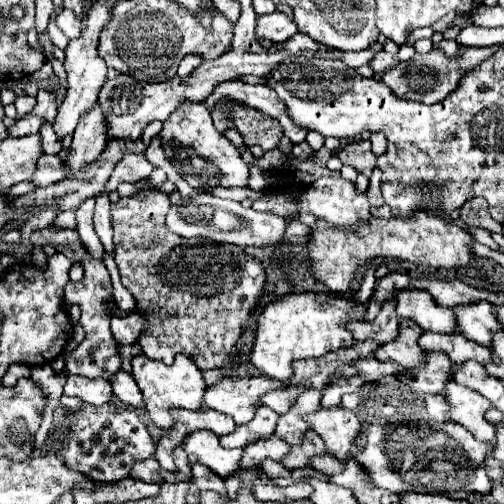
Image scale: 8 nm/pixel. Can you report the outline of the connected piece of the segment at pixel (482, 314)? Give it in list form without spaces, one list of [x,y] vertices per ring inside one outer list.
[[[488,302],[462,304],[452,310],[456,312],[456,320],[460,322],[460,332],[482,346],[490,346],[490,334],[502,328],[496,316],[492,314],[492,304]]]

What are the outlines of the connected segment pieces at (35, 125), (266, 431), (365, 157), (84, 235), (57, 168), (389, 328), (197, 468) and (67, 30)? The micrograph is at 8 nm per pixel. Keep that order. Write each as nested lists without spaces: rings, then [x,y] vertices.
[[[24,116],[24,118],[18,118],[14,122],[14,126],[8,128],[8,136],[28,136],[28,134],[36,134],[42,126],[42,120],[38,116]]]
[[[260,406],[256,410],[254,420],[250,420],[244,426],[236,426],[236,430],[224,438],[220,438],[220,444],[224,448],[244,448],[250,442],[256,442],[260,438],[270,438],[274,434],[278,414],[266,406]]]
[[[354,136],[352,142],[348,142],[342,150],[338,150],[338,158],[344,164],[354,166],[364,176],[370,176],[372,168],[376,166],[376,156],[370,150],[370,140],[364,140],[360,136]]]
[[[94,197],[86,198],[86,200],[78,206],[78,210],[76,210],[76,220],[78,220],[78,224],[76,224],[76,232],[78,232],[80,238],[84,240],[86,248],[88,248],[96,258],[102,260],[102,252],[104,252],[104,248],[102,248],[102,242],[98,240],[98,236],[96,236],[96,232],[94,232],[94,209]]]
[[[40,154],[36,172],[32,174],[32,182],[38,188],[42,188],[54,182],[60,182],[62,178],[64,178],[64,162],[54,154]]]
[[[386,300],[374,322],[348,322],[348,332],[352,332],[352,336],[356,340],[372,338],[378,344],[384,344],[384,342],[390,342],[396,338],[398,322],[400,322],[400,318],[394,314],[392,300]]]
[[[192,464],[192,488],[196,488],[198,492],[202,490],[214,490],[222,496],[226,496],[226,488],[220,476],[216,476],[212,470],[204,468],[202,464]]]
[[[60,10],[56,14],[56,26],[68,36],[68,38],[76,38],[80,36],[80,20],[76,18],[76,14],[72,10]]]

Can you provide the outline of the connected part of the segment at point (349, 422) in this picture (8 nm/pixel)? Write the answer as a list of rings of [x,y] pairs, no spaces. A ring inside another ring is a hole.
[[[322,408],[314,414],[306,416],[308,426],[322,436],[328,454],[336,456],[338,460],[346,460],[354,446],[354,438],[358,434],[358,418],[354,412],[344,408]]]

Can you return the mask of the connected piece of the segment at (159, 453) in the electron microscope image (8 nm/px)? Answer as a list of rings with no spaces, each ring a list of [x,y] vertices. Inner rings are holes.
[[[172,428],[170,430],[166,430],[166,434],[158,440],[158,444],[156,444],[156,460],[158,460],[158,464],[164,468],[164,470],[174,470],[174,462],[172,462],[172,450],[176,448],[176,446],[180,446],[182,444],[182,440],[184,440],[184,432],[180,434],[176,434]]]

